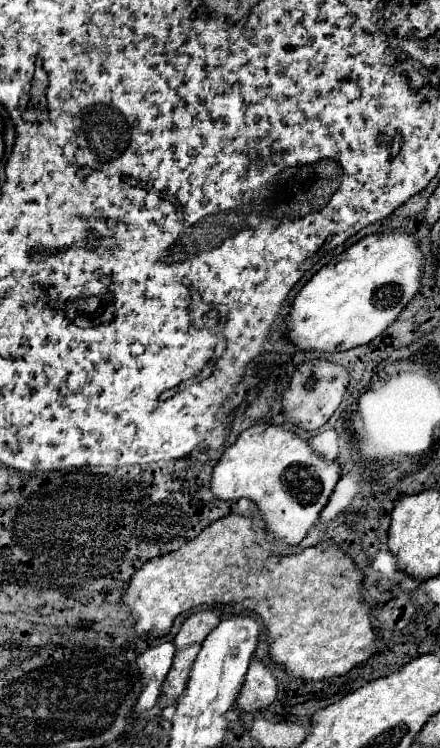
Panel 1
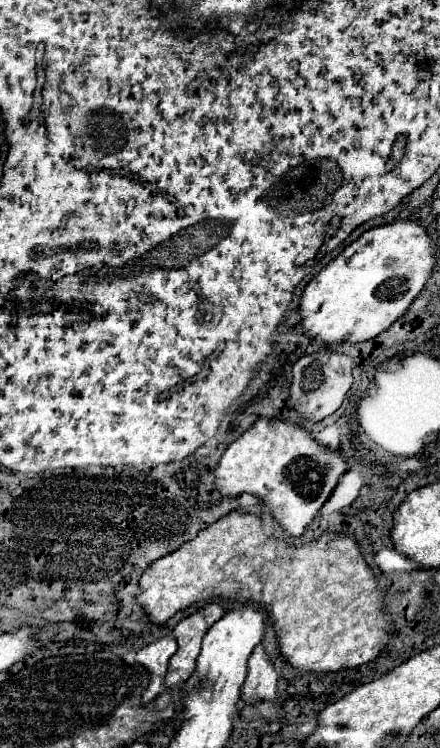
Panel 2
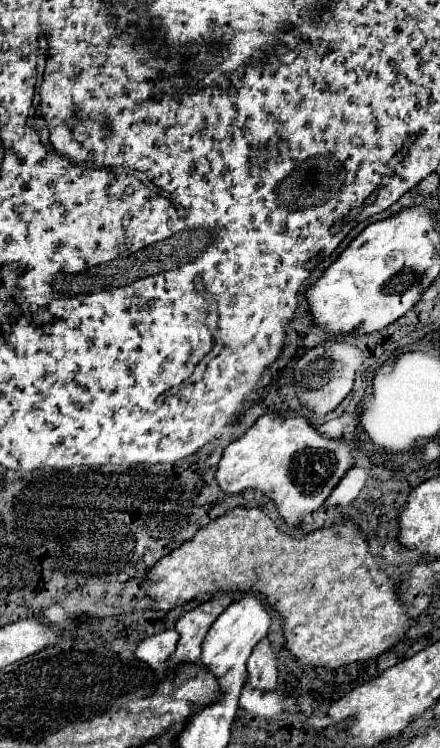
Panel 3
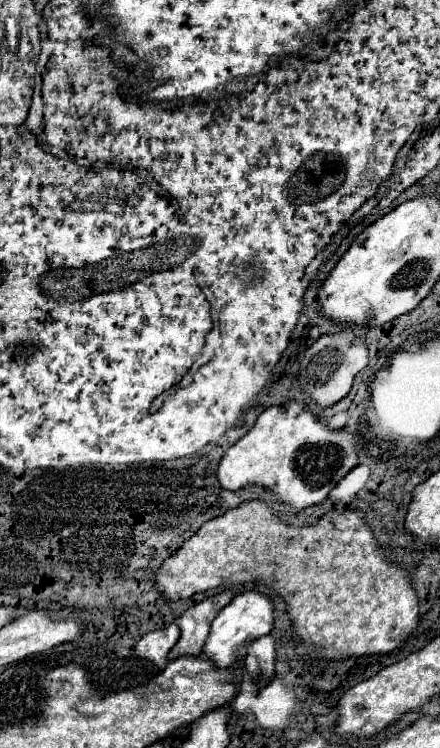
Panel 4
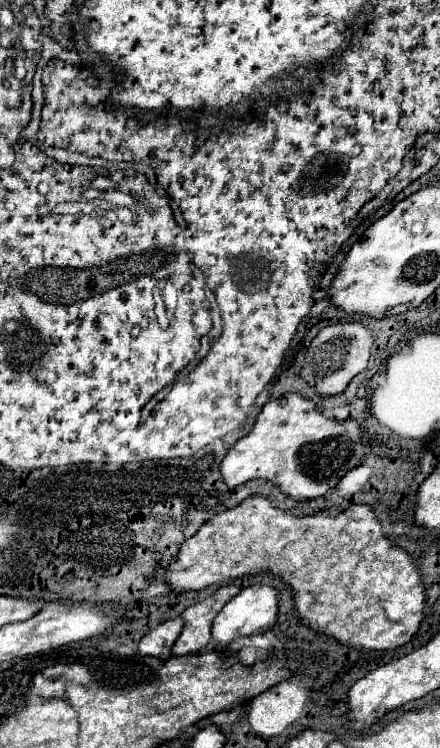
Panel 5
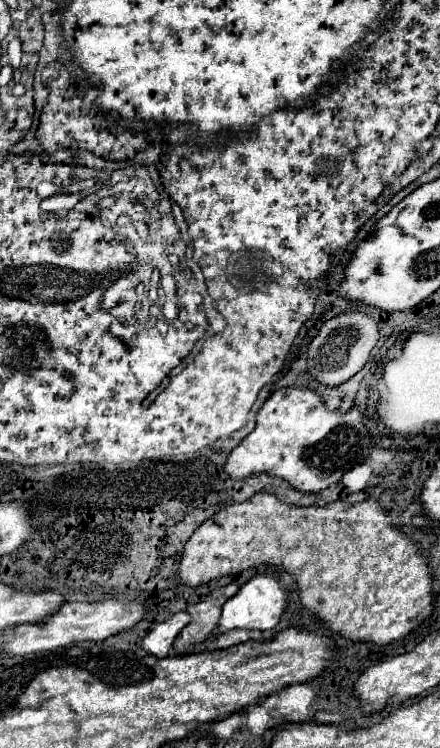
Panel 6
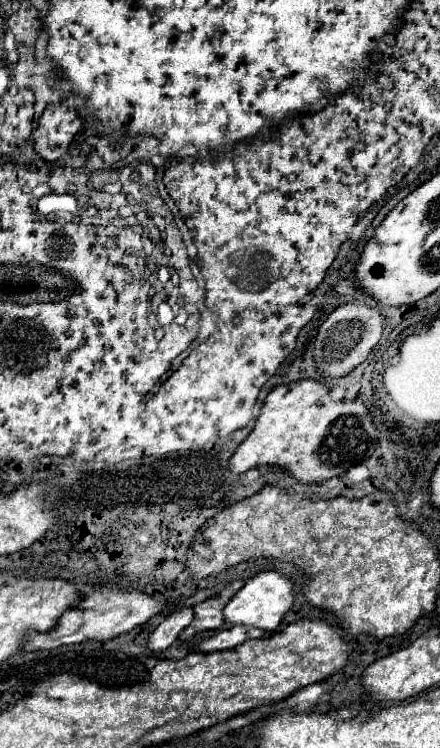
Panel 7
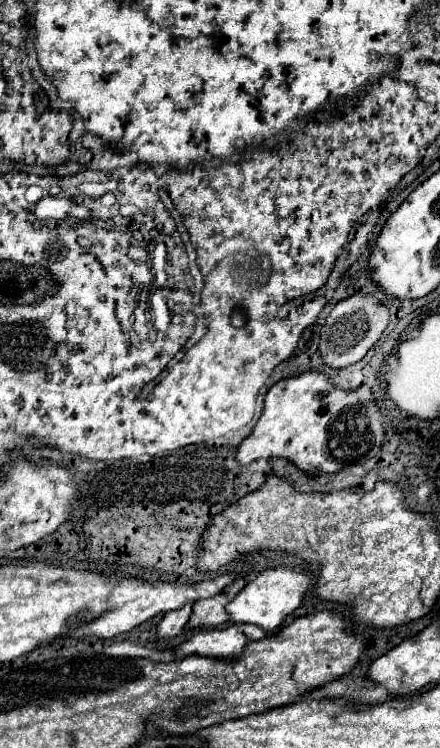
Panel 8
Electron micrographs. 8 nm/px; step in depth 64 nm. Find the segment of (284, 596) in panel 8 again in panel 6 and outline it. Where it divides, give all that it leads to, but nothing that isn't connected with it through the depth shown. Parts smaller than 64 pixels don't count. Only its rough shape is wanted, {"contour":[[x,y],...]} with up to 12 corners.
{"contour":[[272,576],[246,582],[224,608],[216,634],[272,630],[286,592]]}

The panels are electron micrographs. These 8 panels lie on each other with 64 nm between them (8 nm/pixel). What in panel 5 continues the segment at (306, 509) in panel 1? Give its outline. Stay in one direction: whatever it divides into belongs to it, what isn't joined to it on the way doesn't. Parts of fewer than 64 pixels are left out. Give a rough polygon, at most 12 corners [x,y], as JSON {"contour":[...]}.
{"contour":[[300,394],[262,408],[220,464],[228,488],[264,478],[324,496],[362,464],[356,420]]}

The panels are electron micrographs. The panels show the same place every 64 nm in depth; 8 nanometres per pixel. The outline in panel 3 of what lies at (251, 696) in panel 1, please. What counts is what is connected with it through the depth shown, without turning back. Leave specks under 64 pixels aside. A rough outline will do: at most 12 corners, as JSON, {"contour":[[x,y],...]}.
{"contour":[[270,640],[248,658],[248,686],[270,692],[278,670]]}

